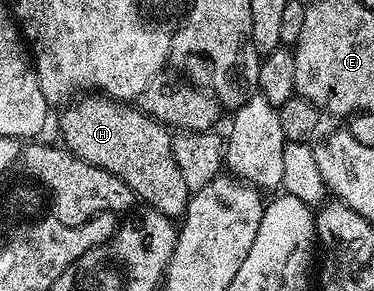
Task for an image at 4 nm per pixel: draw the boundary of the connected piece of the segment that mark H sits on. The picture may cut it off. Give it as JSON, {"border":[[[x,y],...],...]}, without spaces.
{"border":[[[95,92],[76,97],[62,107],[61,113],[59,130],[63,133],[61,142],[66,149],[81,160],[92,162],[125,180],[140,203],[172,220],[182,219],[193,191],[185,188],[181,168],[177,168],[177,160],[173,160],[173,134],[168,127],[149,117],[138,105]]]}

